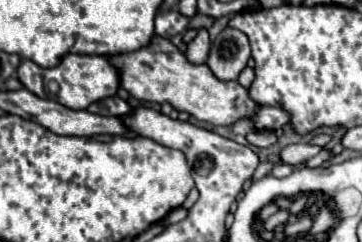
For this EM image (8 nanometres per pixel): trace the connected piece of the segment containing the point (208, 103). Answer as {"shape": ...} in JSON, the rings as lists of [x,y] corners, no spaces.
{"shape":[[[154,37],[148,47],[134,53],[110,57],[120,71],[122,87],[136,99],[148,103],[170,103],[176,111],[186,111],[198,121],[212,125],[234,125],[240,119],[252,119],[260,109],[238,81],[218,81],[206,65],[192,65],[168,39]]]}

